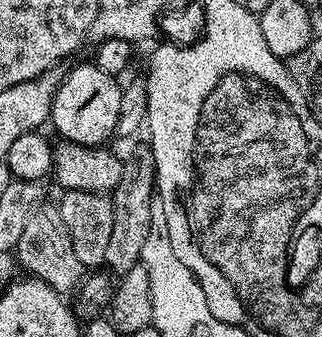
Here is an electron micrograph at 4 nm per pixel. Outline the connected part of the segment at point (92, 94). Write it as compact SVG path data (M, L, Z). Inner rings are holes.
M92 62L78 64L62 77L62 84L56 90L49 123L59 132L63 141L72 144L102 146L106 139L116 132L116 122L120 118L120 98L123 85L115 77L104 74Z

